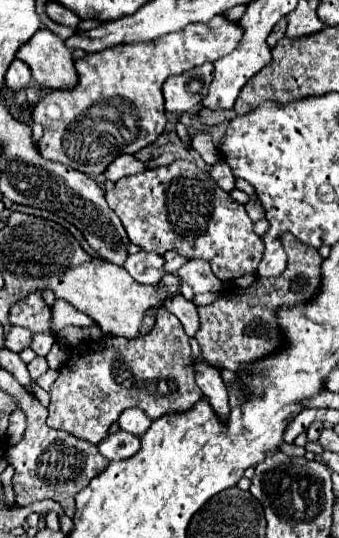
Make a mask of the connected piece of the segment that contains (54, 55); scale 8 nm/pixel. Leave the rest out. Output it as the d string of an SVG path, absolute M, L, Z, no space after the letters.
M37 30L17 52L17 60L23 60L35 82L49 90L71 88L75 84L75 66L71 50L63 46L63 40L51 30Z

